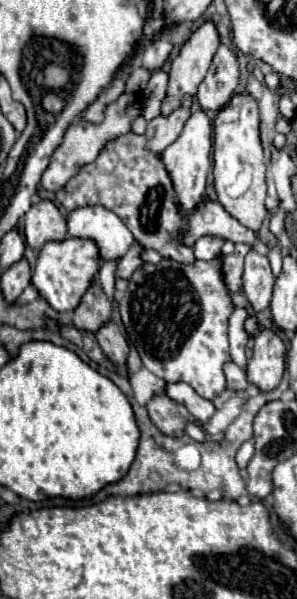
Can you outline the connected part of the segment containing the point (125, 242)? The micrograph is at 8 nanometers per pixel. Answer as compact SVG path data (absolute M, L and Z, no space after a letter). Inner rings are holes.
M97 205L77 207L67 213L67 229L71 237L95 239L103 259L117 259L127 253L135 243L131 231L125 227L119 215Z

